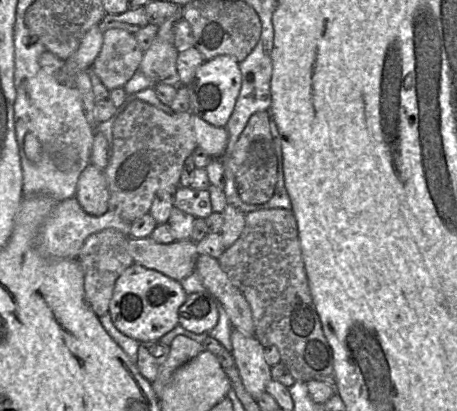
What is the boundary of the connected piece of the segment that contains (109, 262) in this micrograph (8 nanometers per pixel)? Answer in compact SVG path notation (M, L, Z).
M114 228L91 234L81 247L77 260L84 272L84 296L94 313L101 317L109 313L109 304L118 277L134 262L127 250L131 236Z

